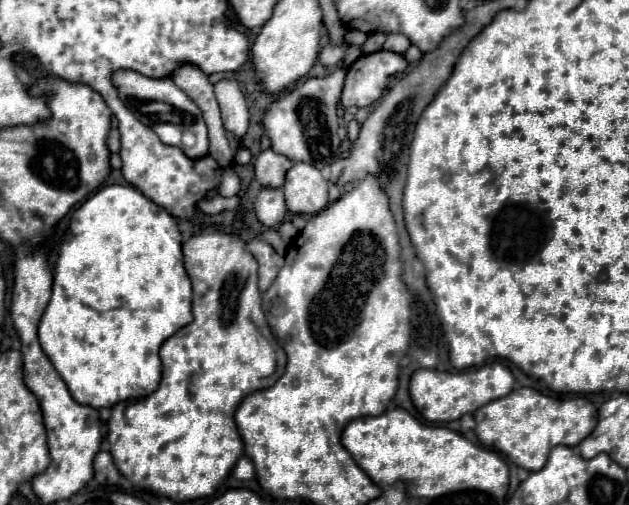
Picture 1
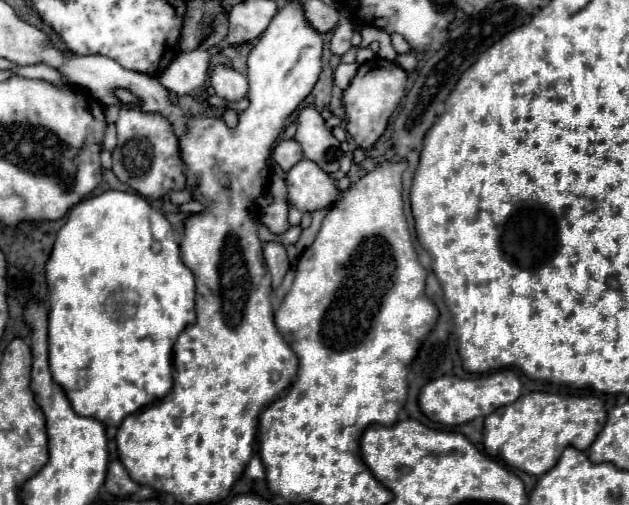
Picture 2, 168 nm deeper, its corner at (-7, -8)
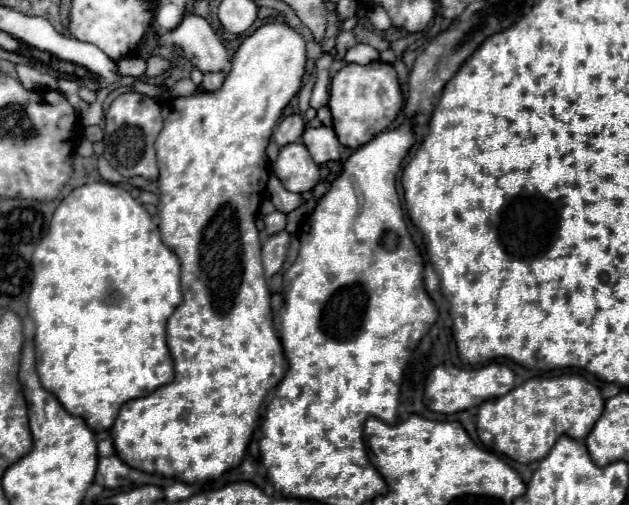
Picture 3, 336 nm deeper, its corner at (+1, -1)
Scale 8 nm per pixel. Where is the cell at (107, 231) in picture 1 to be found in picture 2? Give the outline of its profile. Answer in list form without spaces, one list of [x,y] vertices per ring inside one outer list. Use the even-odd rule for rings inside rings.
[[[108,190],[98,196],[90,196],[76,204],[66,224],[58,230],[54,248],[50,252],[50,258],[46,262],[46,284],[48,284],[48,344],[50,344],[50,372],[52,380],[62,386],[66,392],[72,408],[80,416],[96,418],[104,426],[118,426],[128,414],[164,398],[172,390],[172,346],[178,338],[178,334],[188,326],[194,324],[196,312],[194,312],[194,276],[184,266],[180,258],[180,248],[174,238],[174,230],[170,222],[136,192],[118,192]]]

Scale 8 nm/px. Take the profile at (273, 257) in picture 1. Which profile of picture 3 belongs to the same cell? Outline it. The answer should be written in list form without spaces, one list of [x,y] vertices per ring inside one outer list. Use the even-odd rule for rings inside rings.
[[[280,231],[276,235],[270,235],[264,245],[262,245],[262,263],[264,263],[264,273],[270,279],[274,273],[282,269],[282,263],[286,259],[290,235],[286,231]]]

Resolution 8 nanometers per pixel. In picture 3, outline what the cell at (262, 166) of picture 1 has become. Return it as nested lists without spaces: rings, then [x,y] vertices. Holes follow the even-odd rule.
[[[296,113],[296,115],[284,117],[284,119],[280,121],[280,125],[276,127],[276,131],[274,131],[272,137],[274,137],[274,141],[276,141],[278,147],[286,147],[286,145],[290,145],[290,143],[296,143],[296,141],[302,137],[304,127],[306,127],[304,117]]]

